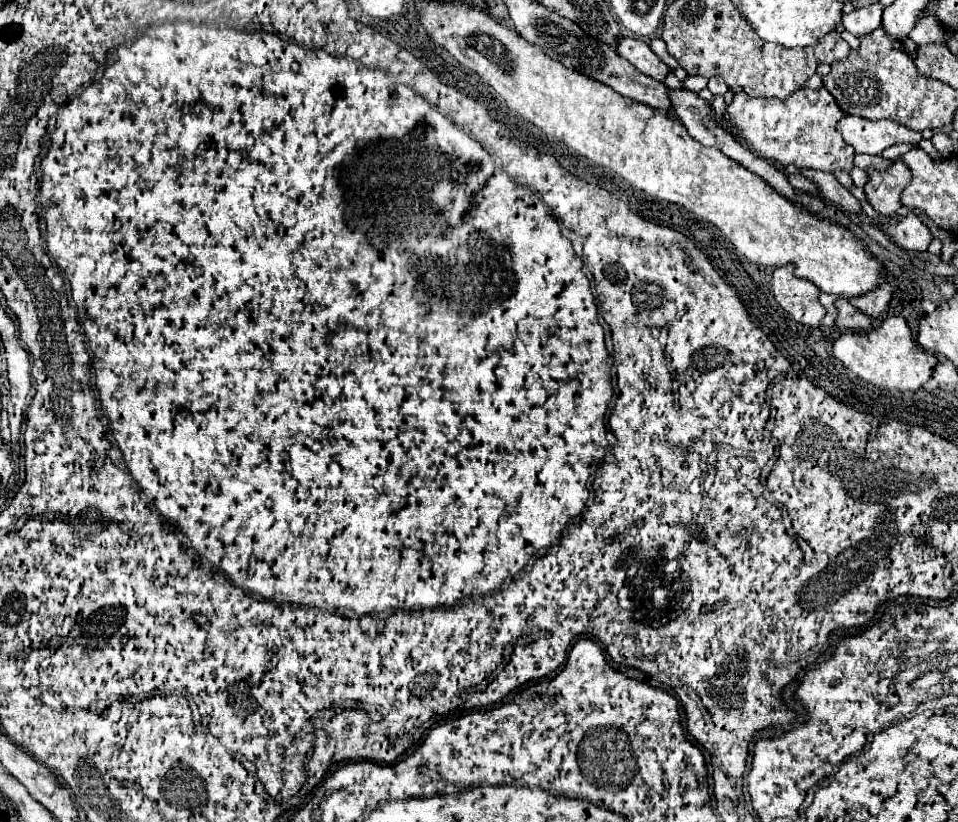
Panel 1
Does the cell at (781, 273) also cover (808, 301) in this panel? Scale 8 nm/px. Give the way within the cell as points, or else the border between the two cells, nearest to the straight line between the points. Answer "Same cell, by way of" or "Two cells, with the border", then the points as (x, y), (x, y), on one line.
Same cell, by way of (794, 285)

